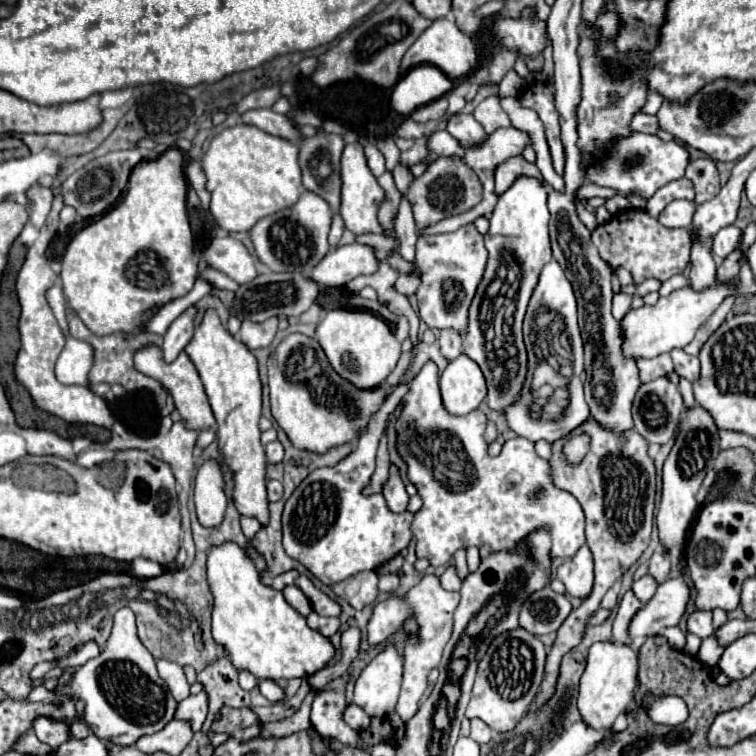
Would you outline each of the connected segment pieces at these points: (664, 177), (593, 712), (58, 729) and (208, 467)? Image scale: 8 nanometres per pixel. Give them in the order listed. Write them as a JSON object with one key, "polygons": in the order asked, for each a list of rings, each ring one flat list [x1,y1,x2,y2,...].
{"polygons":[[[634,133,630,139,618,139,618,147,610,153,602,167,590,169,588,179,600,187,616,189,620,195,640,193,644,199,650,199,662,185,684,177,686,165,690,163,690,153,676,141,662,141,656,135]],[[594,643,590,647,588,665,580,679,578,709,586,725,592,729,612,729,620,713,628,713,634,705,634,691,638,687,638,655,628,645]],[[38,715,34,717,34,723,32,723,32,729,36,733,36,737,44,743,48,743,52,749,54,747,60,747,64,741,68,741,70,737,70,729,66,725,66,721,62,719,52,719,52,717,44,717,44,715]],[[206,459,198,467,194,503,202,527,218,527,224,521,228,497,224,493,224,463]]]}

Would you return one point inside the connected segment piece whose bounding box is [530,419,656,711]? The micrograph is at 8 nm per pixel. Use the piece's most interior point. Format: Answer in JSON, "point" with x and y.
{"point":[616,482]}

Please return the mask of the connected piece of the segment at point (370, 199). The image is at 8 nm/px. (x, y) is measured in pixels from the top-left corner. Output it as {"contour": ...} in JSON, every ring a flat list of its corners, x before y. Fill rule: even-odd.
{"contour":[[348,143,344,147,342,155,342,205,340,205,340,217,346,223,346,229,350,229,354,235,366,235,366,233,382,233,386,231,378,221,378,209,382,201,386,199,386,191,378,185,376,177,370,173,368,167,358,167,358,159,366,159,360,143]]}

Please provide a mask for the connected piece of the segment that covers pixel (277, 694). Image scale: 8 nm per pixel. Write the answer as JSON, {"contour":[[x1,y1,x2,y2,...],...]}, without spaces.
{"contour":[[260,683,258,685,258,689,260,689,260,693,268,699,268,701,282,701,282,697,284,697,284,691,276,685,276,683]]}

